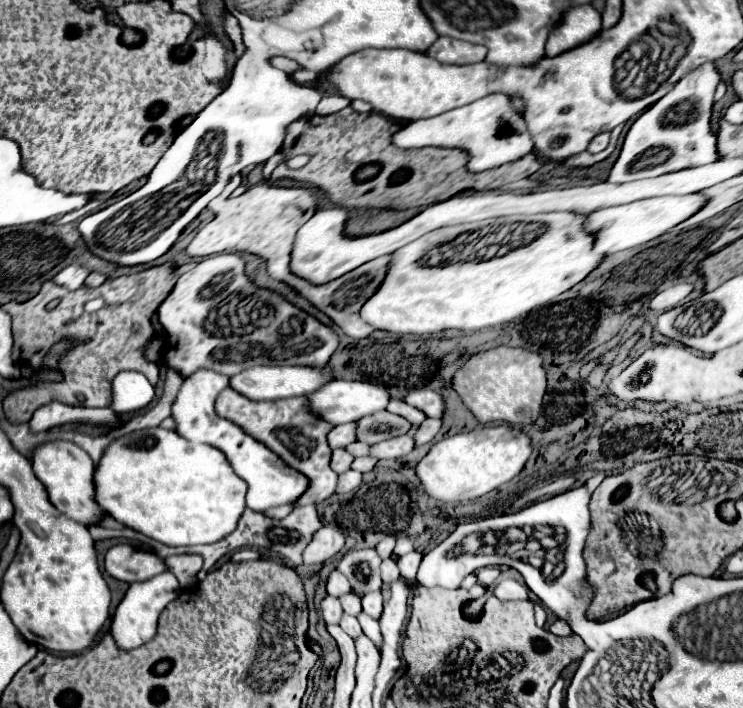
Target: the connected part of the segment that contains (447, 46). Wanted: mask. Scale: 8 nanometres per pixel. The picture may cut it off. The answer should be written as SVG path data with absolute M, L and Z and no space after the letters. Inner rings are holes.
M438 37L436 43L426 51L426 55L438 59L440 63L466 65L484 61L488 49L484 45L474 45L468 41L458 41L452 37Z

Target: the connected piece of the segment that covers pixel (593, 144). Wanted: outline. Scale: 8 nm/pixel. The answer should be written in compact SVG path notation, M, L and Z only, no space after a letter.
M600 133L600 135L596 135L596 137L590 141L588 151L590 151L590 153L600 153L600 151L604 151L606 145L608 145L608 139L610 139L608 133Z

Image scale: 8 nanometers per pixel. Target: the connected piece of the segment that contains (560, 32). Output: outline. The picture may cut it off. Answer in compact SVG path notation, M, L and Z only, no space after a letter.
M592 5L568 9L564 13L564 21L560 21L550 31L546 55L554 57L568 49L574 49L592 39L592 35L598 35L600 29L602 29L602 17Z

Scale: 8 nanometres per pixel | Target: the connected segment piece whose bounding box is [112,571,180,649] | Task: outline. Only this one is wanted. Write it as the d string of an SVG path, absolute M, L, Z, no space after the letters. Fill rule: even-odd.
M160 573L154 575L152 579L144 581L144 583L132 583L124 595L124 599L120 601L120 605L116 607L114 619L112 619L112 635L116 639L116 643L122 649L134 649L144 645L146 641L150 641L156 635L156 621L160 611L174 601L180 595L180 583L172 573Z

